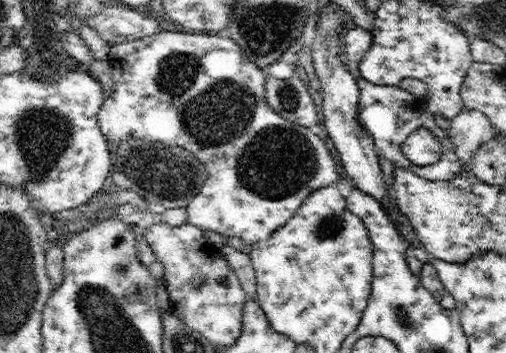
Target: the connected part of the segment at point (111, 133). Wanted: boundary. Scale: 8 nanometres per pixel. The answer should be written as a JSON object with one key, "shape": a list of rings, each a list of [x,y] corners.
{"shape":[[[171,27],[167,30],[161,30],[150,36],[138,40],[125,41],[111,45],[108,55],[109,65],[113,70],[113,93],[107,97],[98,113],[98,124],[107,143],[112,150],[118,143],[131,138],[139,138],[147,144],[152,145],[176,145],[185,148],[203,163],[207,168],[209,177],[199,190],[199,193],[190,201],[186,207],[188,214],[188,223],[200,228],[204,232],[219,233],[225,237],[239,237],[241,240],[253,245],[262,240],[267,240],[275,229],[283,227],[287,221],[297,213],[303,200],[313,191],[331,186],[337,179],[338,174],[335,170],[335,160],[327,150],[325,142],[318,135],[311,132],[308,127],[293,123],[275,112],[267,100],[265,100],[265,83],[267,81],[266,70],[253,63],[248,57],[245,57],[243,50],[237,42],[226,34],[207,34],[204,32],[183,32],[179,28]]]}

